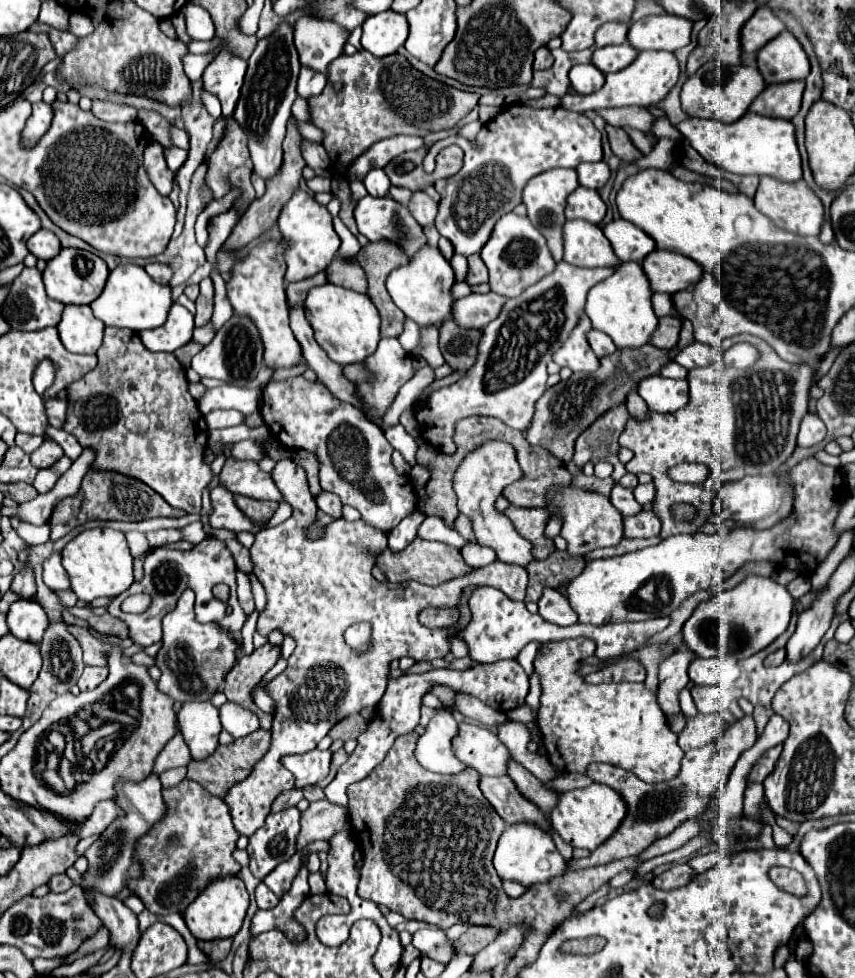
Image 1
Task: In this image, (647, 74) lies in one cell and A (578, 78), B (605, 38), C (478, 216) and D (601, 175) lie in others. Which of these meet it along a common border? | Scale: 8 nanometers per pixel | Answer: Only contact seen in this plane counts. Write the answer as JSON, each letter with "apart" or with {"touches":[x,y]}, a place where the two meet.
{"A":{"touches":[593,91]},"B":"apart","C":{"touches":[571,110]},"D":"apart"}

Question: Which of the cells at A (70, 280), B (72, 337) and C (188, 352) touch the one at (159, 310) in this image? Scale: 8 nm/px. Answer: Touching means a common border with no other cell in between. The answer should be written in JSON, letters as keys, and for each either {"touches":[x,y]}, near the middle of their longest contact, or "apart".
{"A":{"touches":[103,289]},"B":{"touches":[96,317]},"C":"apart"}

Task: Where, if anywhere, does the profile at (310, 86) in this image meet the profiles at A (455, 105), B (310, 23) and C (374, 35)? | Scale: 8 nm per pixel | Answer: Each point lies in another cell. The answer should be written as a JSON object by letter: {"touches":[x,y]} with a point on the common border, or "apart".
{"A":{"touches":[322,90]},"B":{"touches":[314,69]},"C":"apart"}

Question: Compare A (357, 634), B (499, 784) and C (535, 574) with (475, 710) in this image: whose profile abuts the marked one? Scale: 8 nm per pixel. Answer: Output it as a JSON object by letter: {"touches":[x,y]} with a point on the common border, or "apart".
{"A":"apart","B":"apart","C":"apart"}

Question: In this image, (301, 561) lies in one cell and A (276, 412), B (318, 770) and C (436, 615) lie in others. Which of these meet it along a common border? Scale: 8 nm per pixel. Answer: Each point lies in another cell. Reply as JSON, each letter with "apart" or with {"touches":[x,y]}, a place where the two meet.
{"A":{"touches":[373,526]},"B":{"touches":[288,769]},"C":{"touches":[438,607]}}

